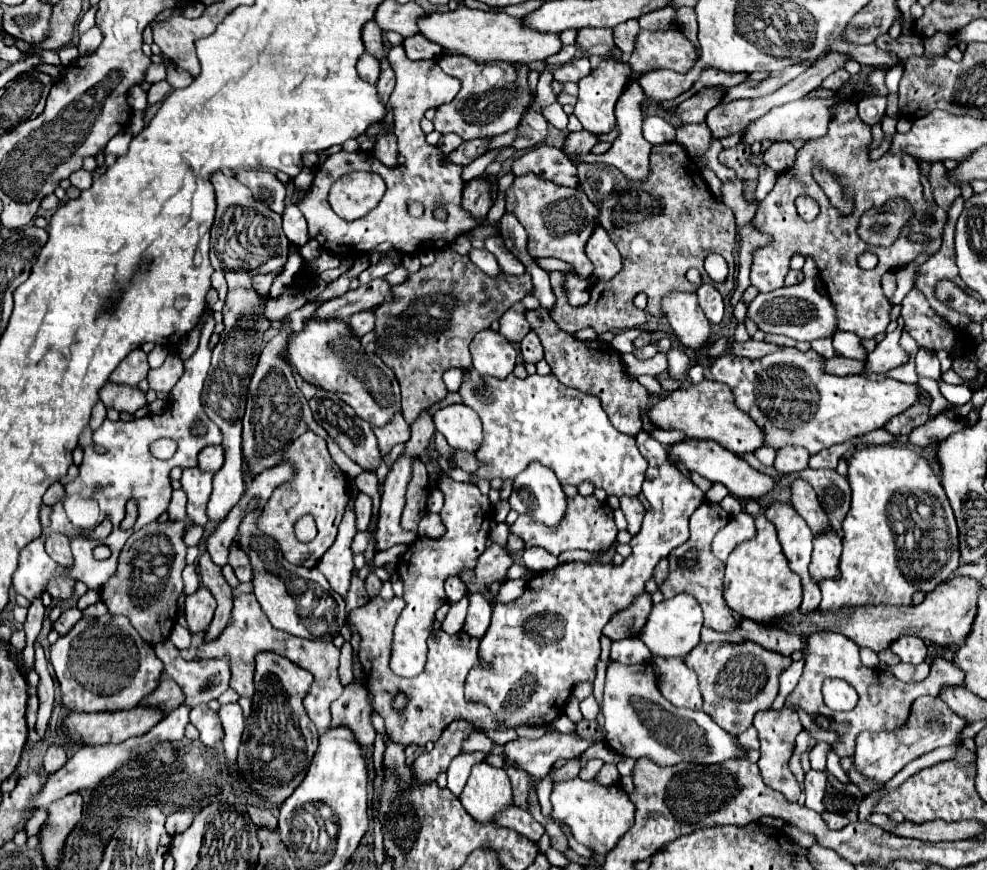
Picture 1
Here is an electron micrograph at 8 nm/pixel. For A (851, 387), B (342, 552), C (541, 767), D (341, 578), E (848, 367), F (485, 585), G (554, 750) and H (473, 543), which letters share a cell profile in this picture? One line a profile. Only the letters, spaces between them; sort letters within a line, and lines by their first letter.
A
B D
C G
E
F
H

